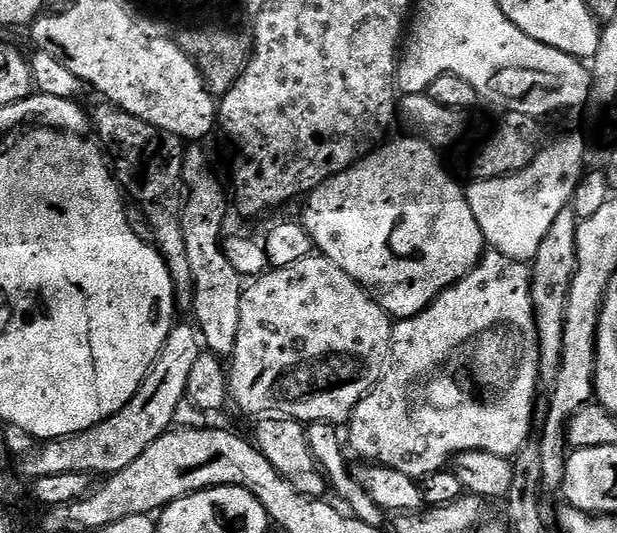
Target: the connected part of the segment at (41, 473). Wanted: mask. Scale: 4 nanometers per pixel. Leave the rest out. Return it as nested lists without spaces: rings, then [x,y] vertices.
[[[174,324],[163,351],[155,359],[139,391],[135,391],[131,400],[122,409],[115,411],[115,415],[87,431],[46,441],[34,448],[20,462],[22,471],[29,479],[72,473],[118,473],[123,471],[123,467],[131,467],[131,463],[135,463],[135,459],[139,459],[139,455],[143,455],[143,451],[147,451],[147,447],[151,447],[155,439],[170,432],[175,425],[173,420],[177,417],[177,408],[180,407],[181,400],[186,400],[189,392],[191,367],[195,367],[203,352],[203,342],[198,330],[192,324],[189,325]]]

